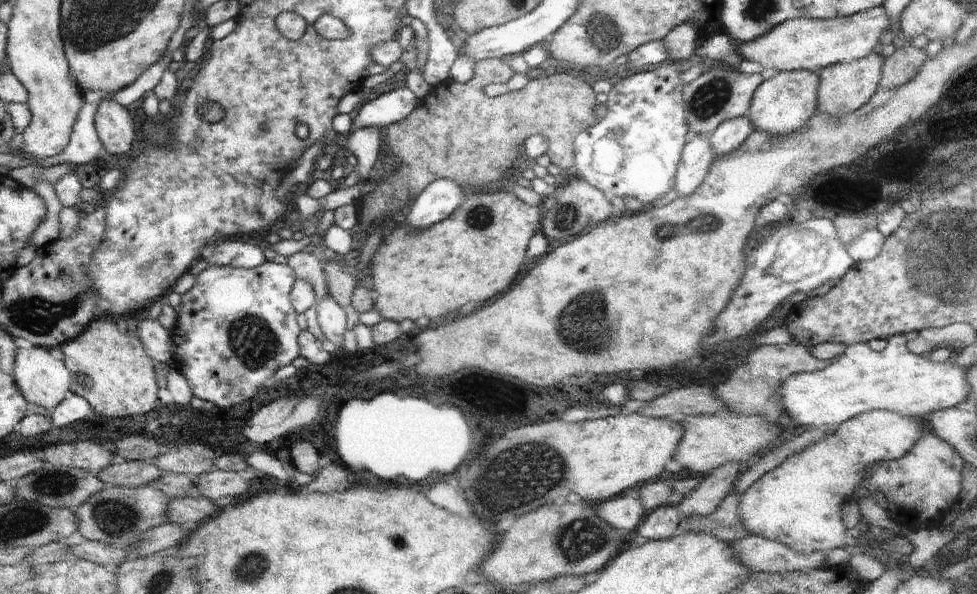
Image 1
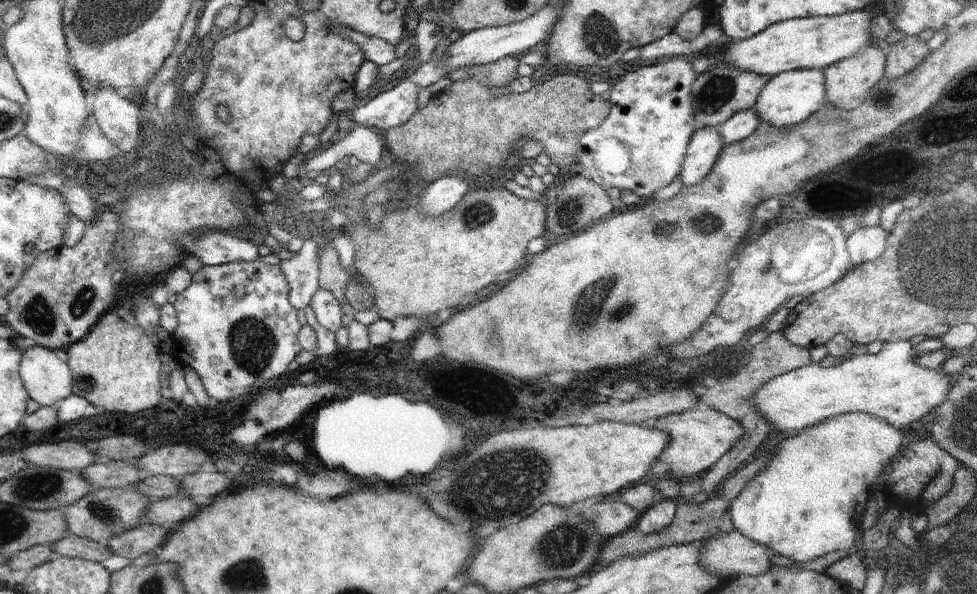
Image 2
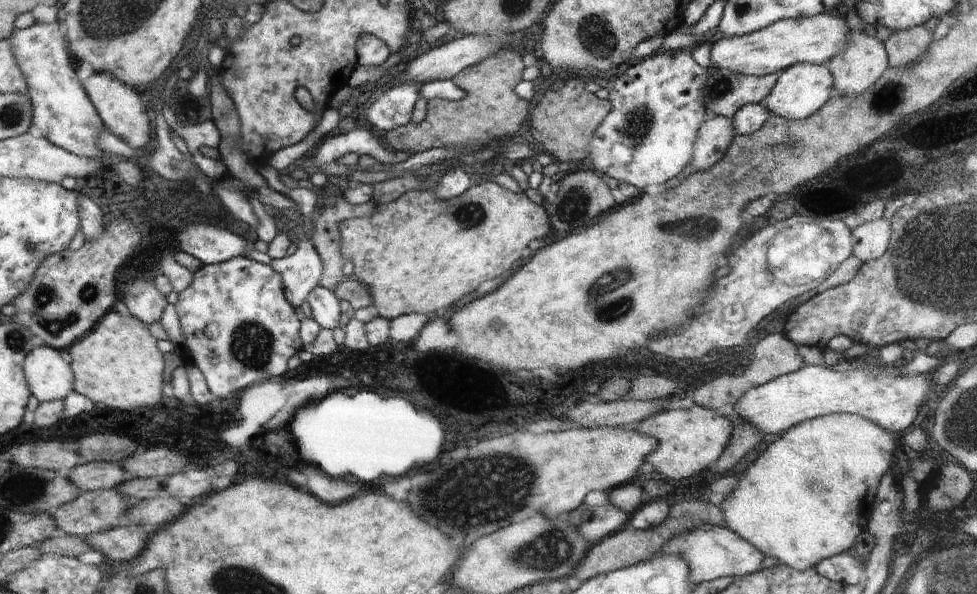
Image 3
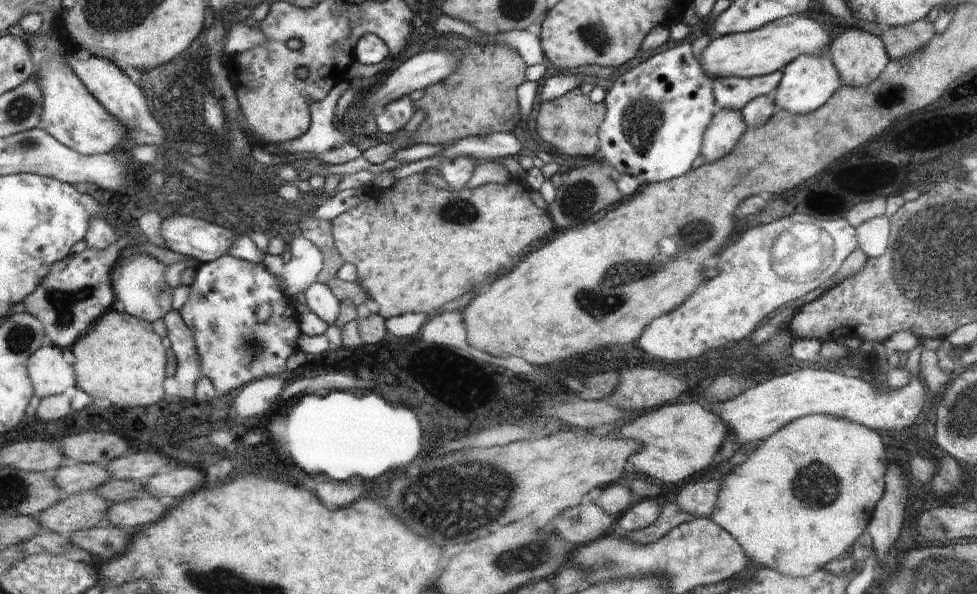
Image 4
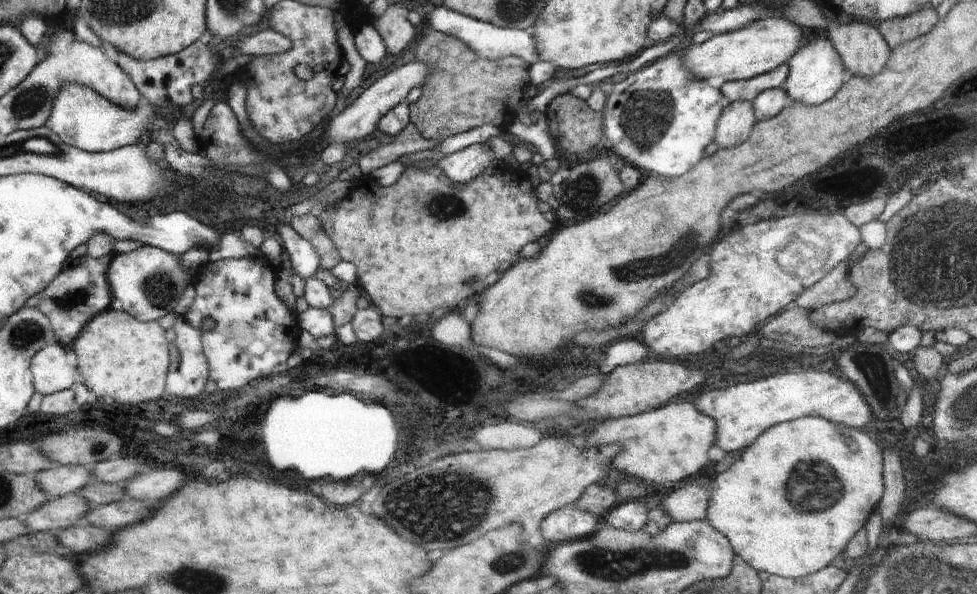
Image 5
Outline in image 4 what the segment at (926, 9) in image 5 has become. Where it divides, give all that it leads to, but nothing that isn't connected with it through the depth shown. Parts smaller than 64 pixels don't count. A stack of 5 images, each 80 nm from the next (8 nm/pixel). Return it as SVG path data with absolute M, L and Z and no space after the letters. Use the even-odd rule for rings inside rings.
M927 16L905 25L882 27L882 29L880 38L891 59L913 53L935 33L934 23Z

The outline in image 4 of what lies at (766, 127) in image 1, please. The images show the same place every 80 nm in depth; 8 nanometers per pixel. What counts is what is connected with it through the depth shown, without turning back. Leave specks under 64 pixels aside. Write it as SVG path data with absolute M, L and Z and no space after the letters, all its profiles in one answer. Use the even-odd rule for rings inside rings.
M829 50L813 55L797 56L791 63L783 68L783 75L776 90L771 94L778 108L782 107L788 112L812 112L820 108L830 96L841 86L843 80L831 59Z

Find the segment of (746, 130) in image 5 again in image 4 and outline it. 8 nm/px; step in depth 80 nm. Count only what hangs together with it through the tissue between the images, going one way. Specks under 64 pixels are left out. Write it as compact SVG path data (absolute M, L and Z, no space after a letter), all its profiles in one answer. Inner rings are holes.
M722 108L707 126L701 153L705 162L726 156L738 144L747 128L741 109Z

